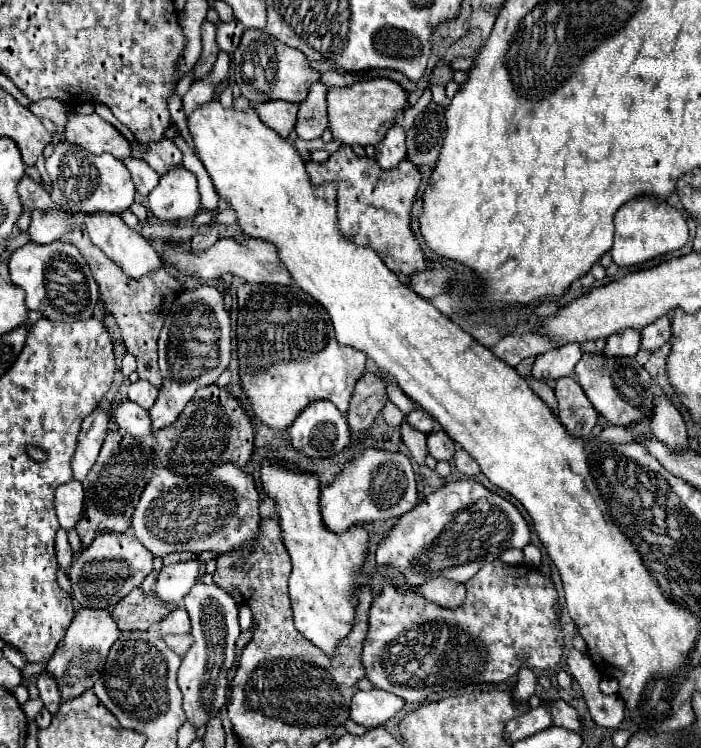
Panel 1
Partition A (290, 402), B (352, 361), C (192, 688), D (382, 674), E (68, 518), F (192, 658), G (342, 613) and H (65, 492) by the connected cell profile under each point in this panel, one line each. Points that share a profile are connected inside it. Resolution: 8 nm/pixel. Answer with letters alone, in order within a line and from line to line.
A B
C F
D
E H
G

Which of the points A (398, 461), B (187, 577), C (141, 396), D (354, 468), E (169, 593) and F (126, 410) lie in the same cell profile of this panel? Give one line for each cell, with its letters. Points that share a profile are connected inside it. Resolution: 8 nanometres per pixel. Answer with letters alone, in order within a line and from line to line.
A D
B E
C
F

